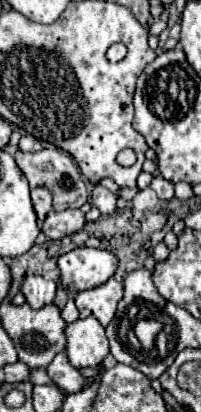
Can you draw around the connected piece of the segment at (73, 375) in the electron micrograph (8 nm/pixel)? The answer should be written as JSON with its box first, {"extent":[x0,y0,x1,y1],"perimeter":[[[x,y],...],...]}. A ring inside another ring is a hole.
{"extent":[47,352,87,392],"perimeter":[[[61,352],[53,358],[53,362],[47,366],[47,374],[53,378],[53,382],[63,388],[65,392],[79,392],[79,388],[83,388],[83,384],[87,384],[87,376],[83,376],[77,368],[73,368],[67,360],[67,354]]]}

